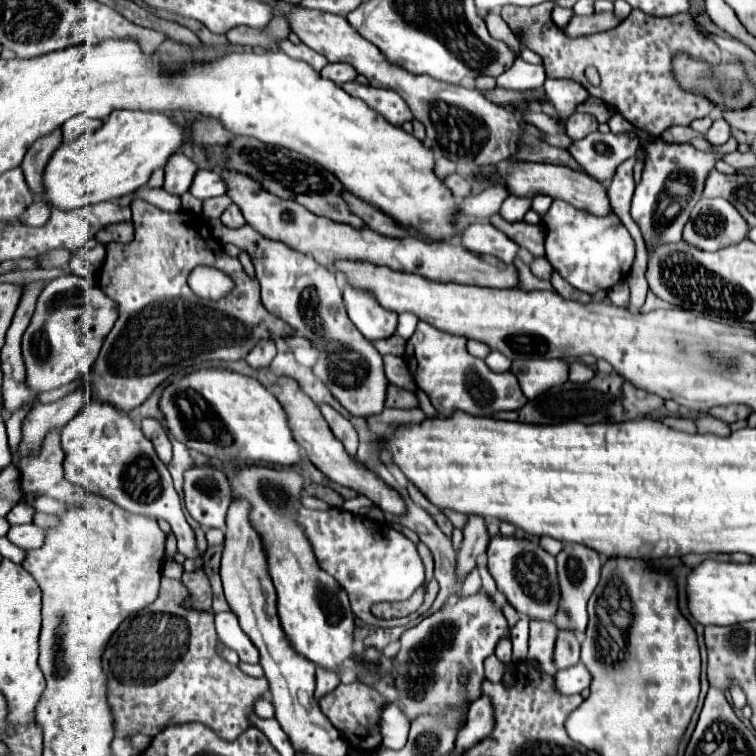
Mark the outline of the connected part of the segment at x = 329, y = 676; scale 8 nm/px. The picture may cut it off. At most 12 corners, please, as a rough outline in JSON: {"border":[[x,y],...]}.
{"border":[[316,670],[316,700],[330,694],[338,684],[336,674]]}

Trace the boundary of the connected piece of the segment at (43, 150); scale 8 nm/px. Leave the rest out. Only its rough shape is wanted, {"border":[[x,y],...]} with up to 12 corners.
{"border":[[60,130],[38,138],[24,156],[24,178],[44,198],[44,166],[62,144]]}

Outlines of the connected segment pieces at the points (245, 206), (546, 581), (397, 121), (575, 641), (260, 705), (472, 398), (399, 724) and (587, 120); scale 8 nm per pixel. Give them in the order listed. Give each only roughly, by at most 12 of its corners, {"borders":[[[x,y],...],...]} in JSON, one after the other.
{"borders":[[[222,172],[266,238],[324,268],[370,262],[438,282],[514,288],[516,268],[464,246],[388,238]],[[494,536],[488,570],[522,614],[552,620],[556,560],[514,536]],[[358,82],[342,88],[364,100],[394,126],[412,120],[410,108],[392,90]],[[558,632],[554,664],[558,670],[580,662],[580,636]],[[264,698],[256,702],[254,712],[264,720],[274,718],[274,706]],[[418,322],[404,362],[444,418],[518,410],[512,372]],[[396,700],[380,716],[384,746],[402,748],[408,740],[408,718]],[[574,112],[566,120],[566,134],[580,140],[598,128],[590,114]]]}

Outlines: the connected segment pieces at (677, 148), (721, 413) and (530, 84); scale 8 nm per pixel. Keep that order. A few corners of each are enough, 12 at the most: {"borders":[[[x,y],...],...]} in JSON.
{"borders":[[[638,132],[646,150],[632,218],[646,250],[680,242],[718,156]],[[716,406],[712,416],[726,424],[746,420],[748,406]],[[524,62],[496,78],[498,88],[528,92],[544,84],[544,68]]]}

